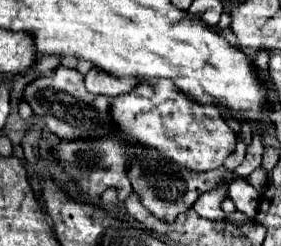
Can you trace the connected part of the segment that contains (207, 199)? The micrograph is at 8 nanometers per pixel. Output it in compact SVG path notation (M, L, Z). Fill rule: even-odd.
M227 183L219 185L219 187L215 187L215 189L207 191L207 193L203 193L203 195L197 199L197 203L193 205L193 209L195 209L201 217L211 219L211 221L225 219L225 213L223 213L223 209L221 209L221 203L223 203L225 197L227 197Z

